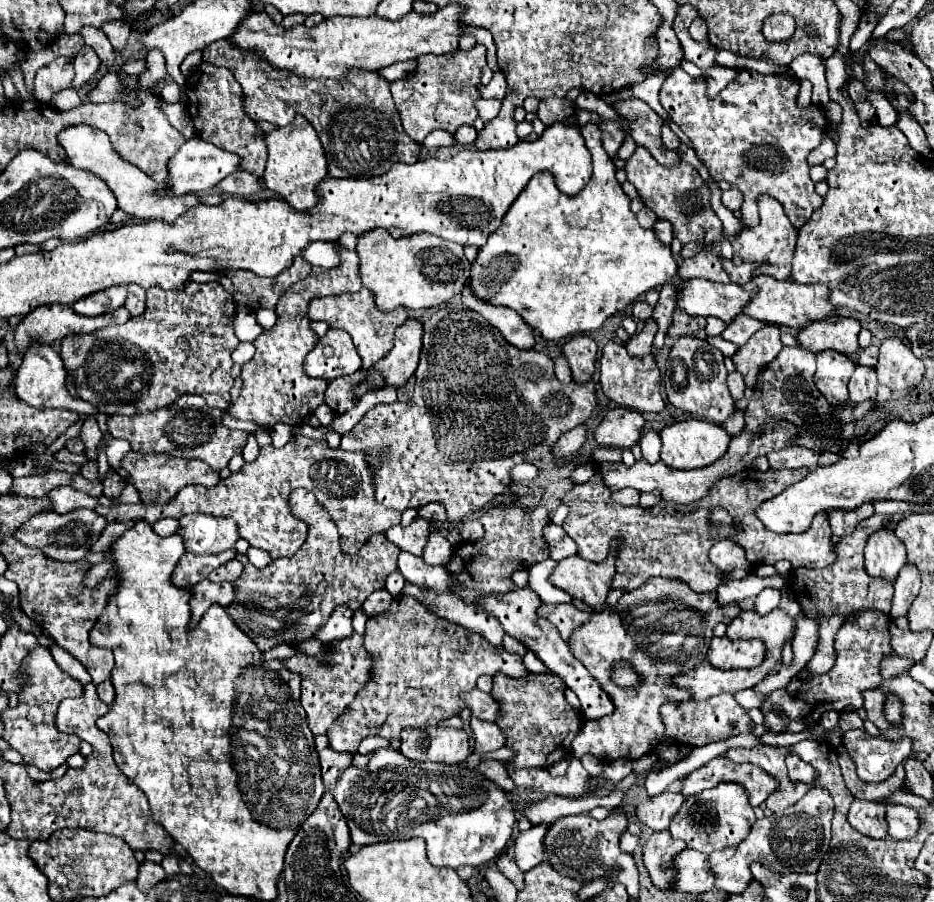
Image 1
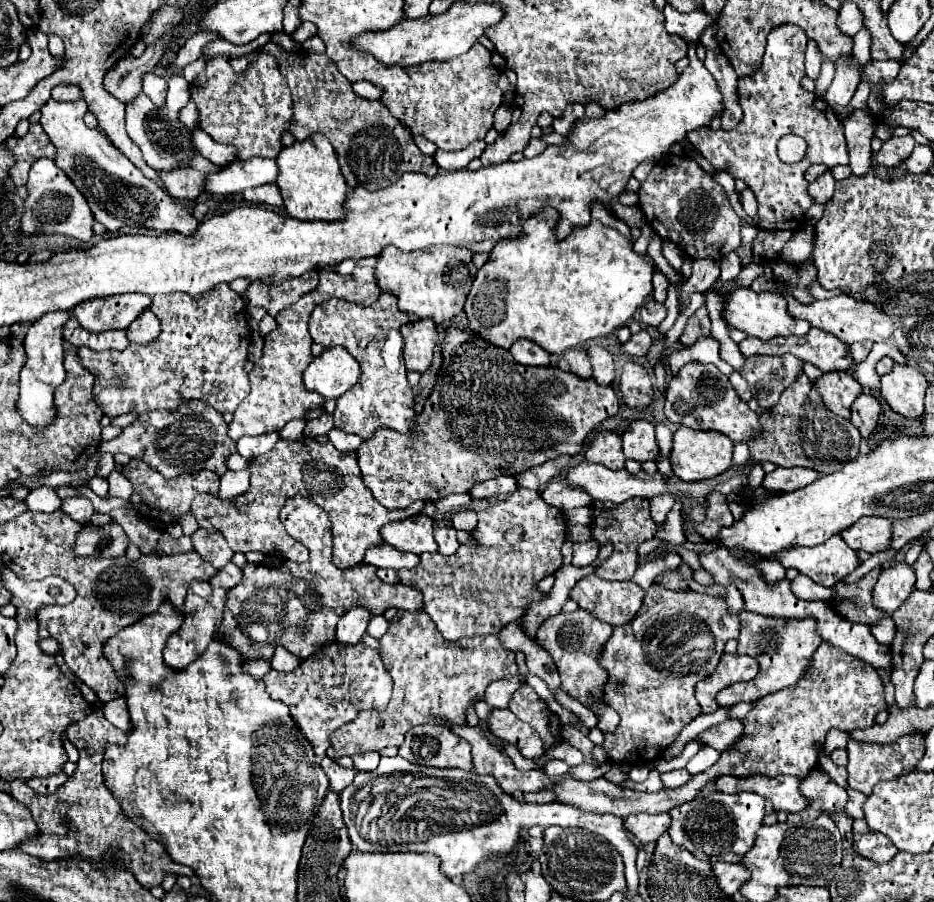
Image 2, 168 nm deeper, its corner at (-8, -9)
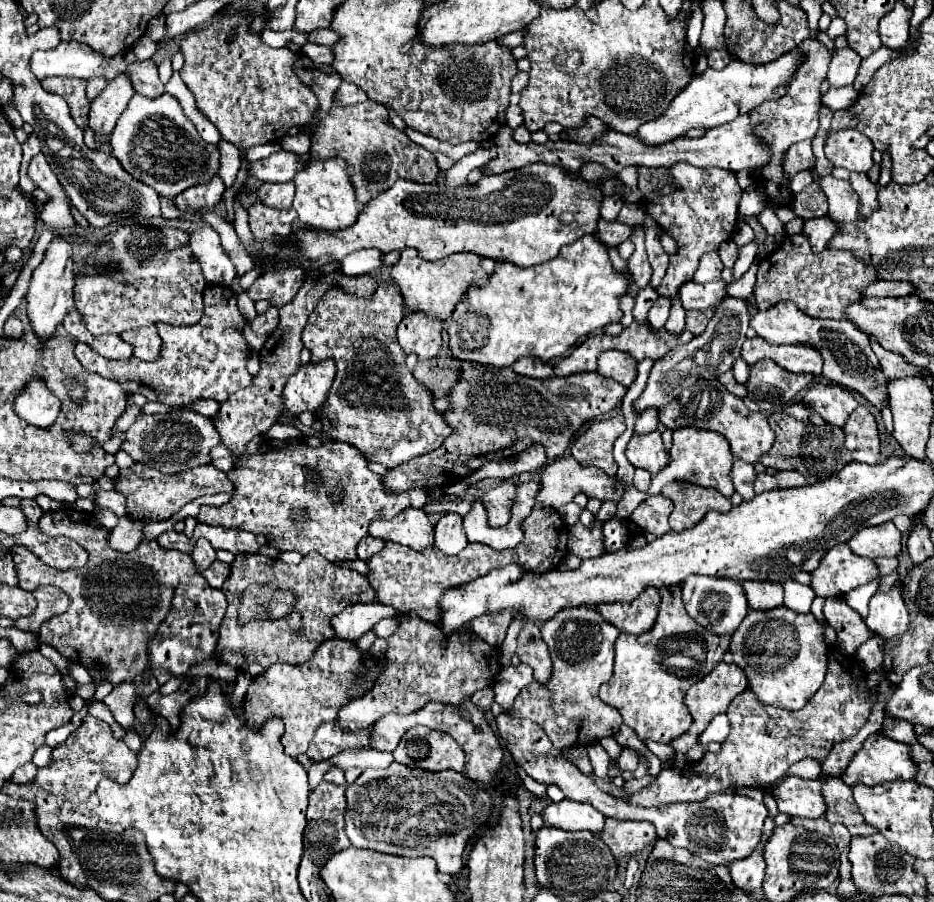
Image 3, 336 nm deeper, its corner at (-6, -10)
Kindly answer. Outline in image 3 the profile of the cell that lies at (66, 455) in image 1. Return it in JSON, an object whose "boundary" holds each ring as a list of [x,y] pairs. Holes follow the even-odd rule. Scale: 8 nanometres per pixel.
{"boundary":[[[99,491],[99,495],[95,497],[95,505],[101,509],[111,509],[117,517],[127,515],[125,511],[125,497],[121,493],[113,491]]]}

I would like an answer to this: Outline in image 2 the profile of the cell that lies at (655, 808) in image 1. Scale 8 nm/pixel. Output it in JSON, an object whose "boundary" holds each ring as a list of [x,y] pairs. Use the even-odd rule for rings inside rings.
{"boundary":[[[661,812],[655,816],[653,814],[637,814],[637,816],[629,816],[625,820],[625,828],[629,832],[633,832],[641,844],[655,842],[659,836],[663,836],[669,830],[669,824],[671,824],[669,812]]]}

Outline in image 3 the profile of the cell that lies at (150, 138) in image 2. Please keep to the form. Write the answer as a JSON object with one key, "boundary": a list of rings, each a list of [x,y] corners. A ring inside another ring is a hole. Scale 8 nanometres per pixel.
{"boundary":[[[163,93],[157,99],[133,95],[109,139],[113,157],[137,181],[153,187],[161,197],[175,199],[193,185],[209,183],[219,171],[219,147],[205,143],[179,101]]]}

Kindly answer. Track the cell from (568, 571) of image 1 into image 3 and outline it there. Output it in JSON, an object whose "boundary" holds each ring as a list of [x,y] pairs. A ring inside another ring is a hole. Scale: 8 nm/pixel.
{"boundary":[[[647,589],[647,593],[641,593],[631,603],[607,603],[597,605],[597,609],[599,613],[603,613],[607,621],[611,621],[623,633],[641,635],[655,625],[659,603],[661,603],[659,591]]]}

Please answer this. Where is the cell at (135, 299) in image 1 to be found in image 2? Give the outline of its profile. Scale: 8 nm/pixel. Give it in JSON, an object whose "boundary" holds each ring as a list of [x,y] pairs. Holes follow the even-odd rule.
{"boundary":[[[147,308],[143,310],[133,322],[131,326],[127,328],[127,336],[131,342],[139,342],[139,344],[145,344],[145,342],[151,342],[155,340],[155,336],[161,332],[159,328],[159,320],[157,316]]]}

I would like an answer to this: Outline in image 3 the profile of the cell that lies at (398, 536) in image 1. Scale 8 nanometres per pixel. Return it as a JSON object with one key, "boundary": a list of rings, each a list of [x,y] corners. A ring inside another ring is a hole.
{"boundary":[[[403,509],[403,513],[385,519],[375,517],[369,525],[369,535],[383,541],[407,545],[411,549],[425,549],[433,545],[433,525],[423,509]]]}

